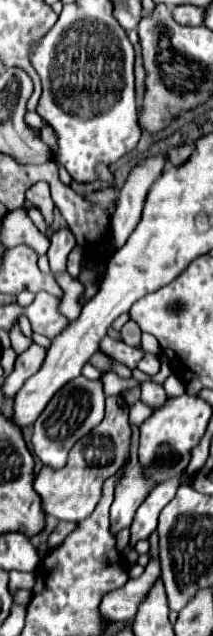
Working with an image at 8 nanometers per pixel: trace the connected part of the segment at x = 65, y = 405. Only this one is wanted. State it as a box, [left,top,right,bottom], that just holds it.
[33,377,105,469]

